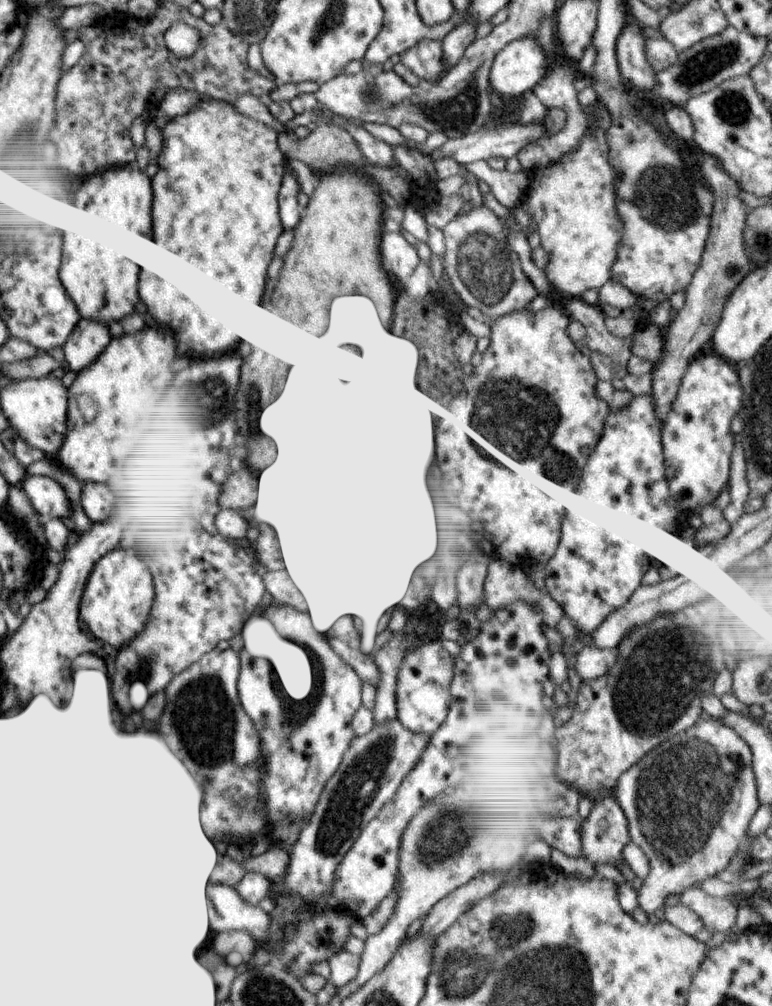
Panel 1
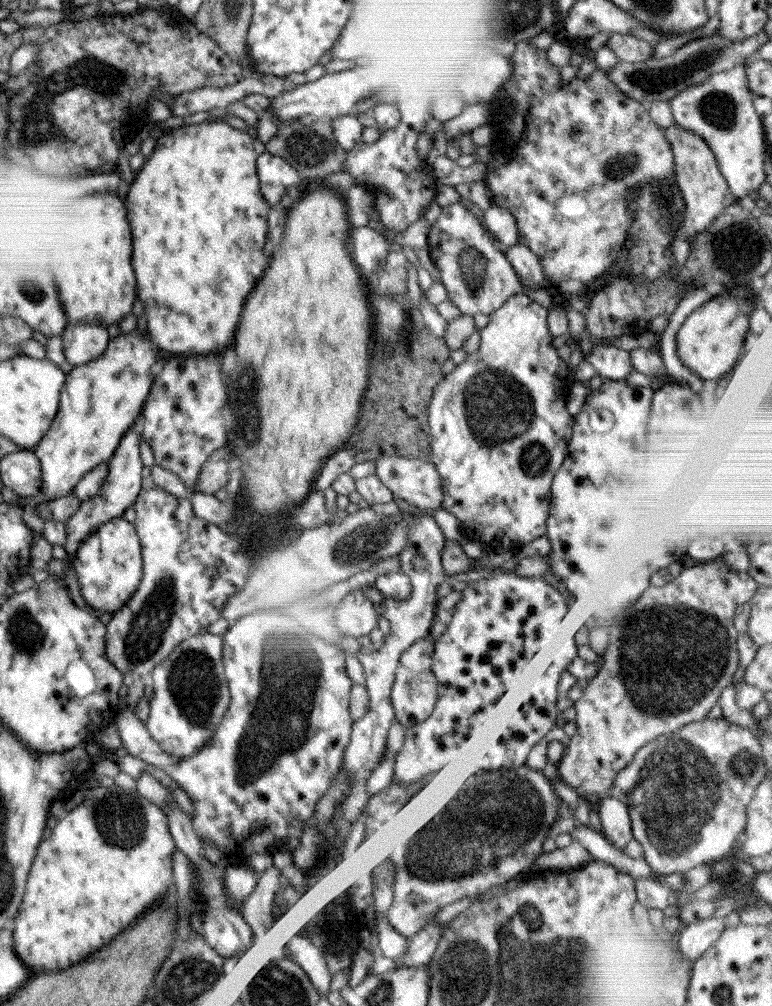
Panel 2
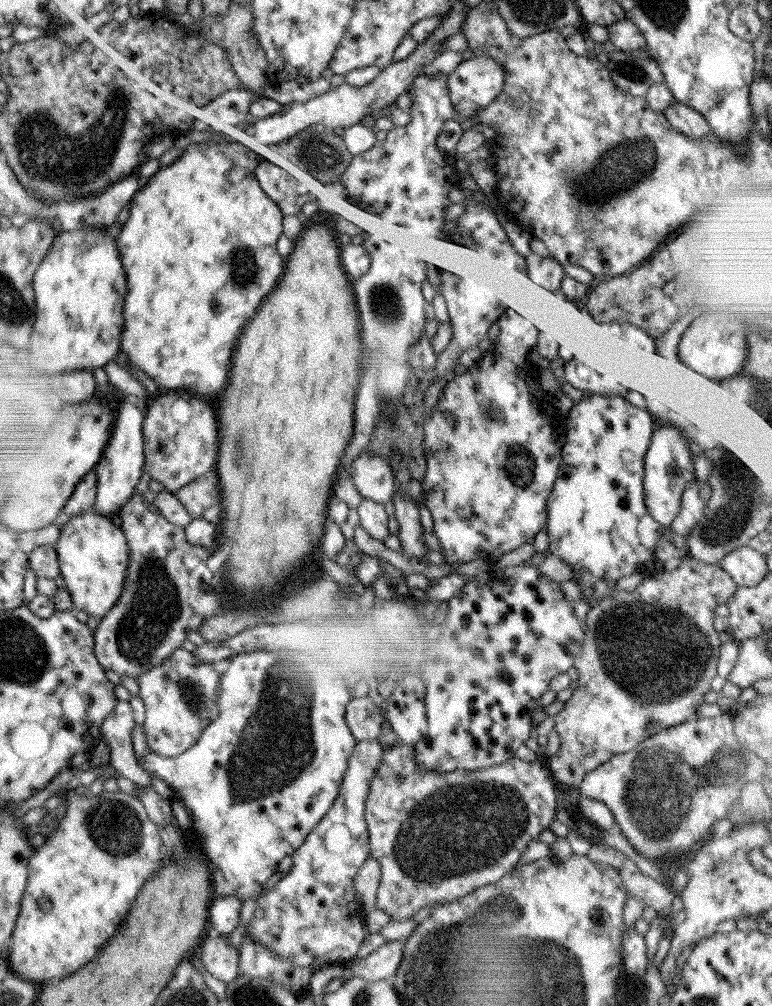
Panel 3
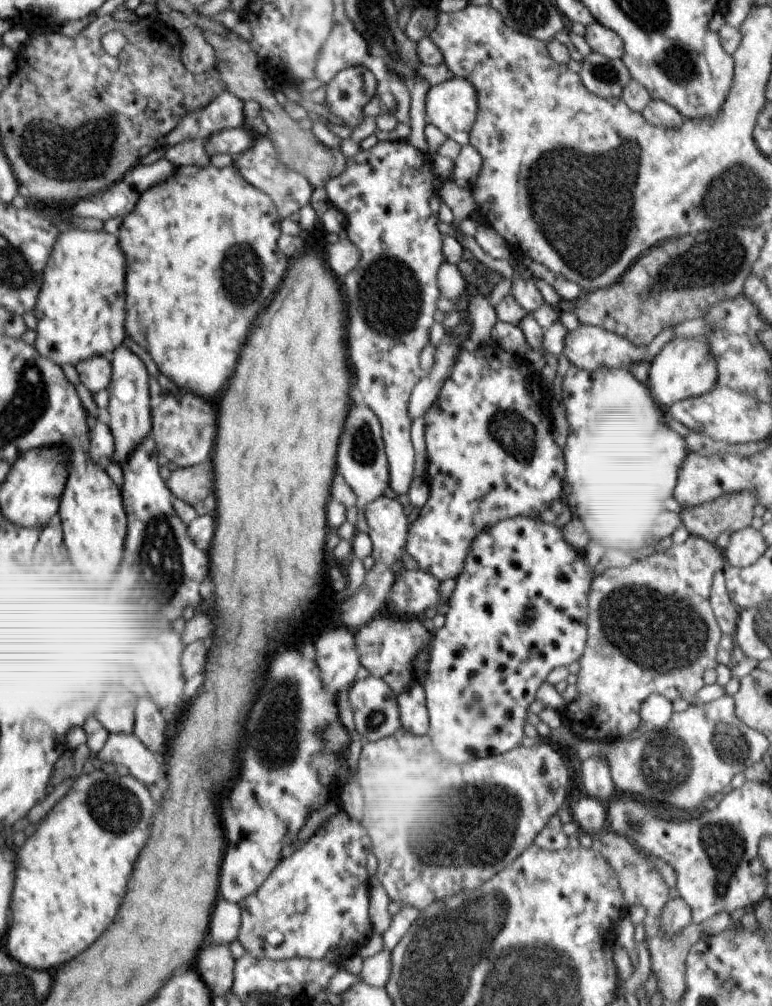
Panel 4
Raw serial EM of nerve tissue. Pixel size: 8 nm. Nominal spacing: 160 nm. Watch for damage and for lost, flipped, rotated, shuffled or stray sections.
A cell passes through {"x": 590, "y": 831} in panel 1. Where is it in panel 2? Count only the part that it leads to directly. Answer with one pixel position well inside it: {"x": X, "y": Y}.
{"x": 614, "y": 815}

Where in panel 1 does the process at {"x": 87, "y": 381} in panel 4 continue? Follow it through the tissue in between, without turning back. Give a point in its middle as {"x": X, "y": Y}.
{"x": 89, "y": 340}

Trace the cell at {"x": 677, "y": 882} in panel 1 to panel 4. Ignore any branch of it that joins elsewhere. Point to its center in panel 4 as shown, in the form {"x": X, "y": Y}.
{"x": 699, "y": 752}

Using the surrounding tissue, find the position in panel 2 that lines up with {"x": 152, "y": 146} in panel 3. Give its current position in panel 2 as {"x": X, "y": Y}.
{"x": 144, "y": 133}

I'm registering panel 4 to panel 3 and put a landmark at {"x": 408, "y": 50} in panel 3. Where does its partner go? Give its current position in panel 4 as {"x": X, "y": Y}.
{"x": 403, "y": 58}

